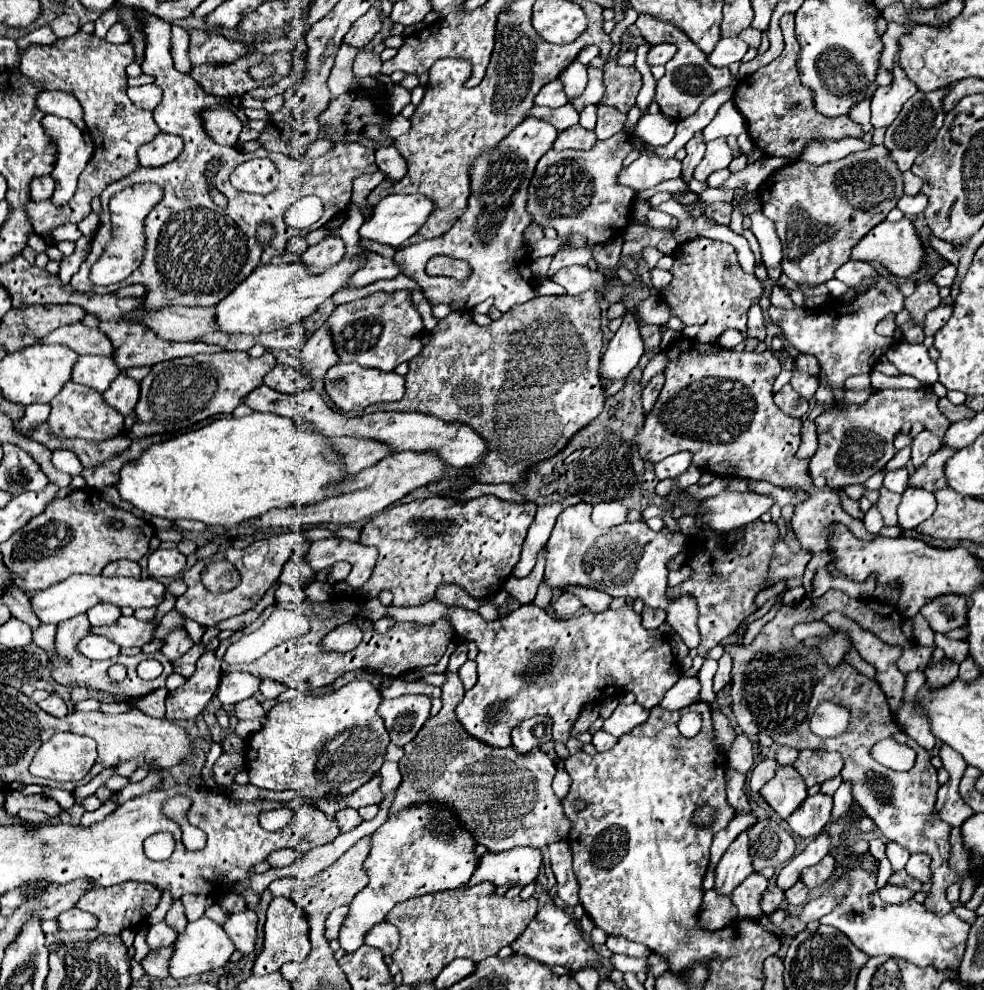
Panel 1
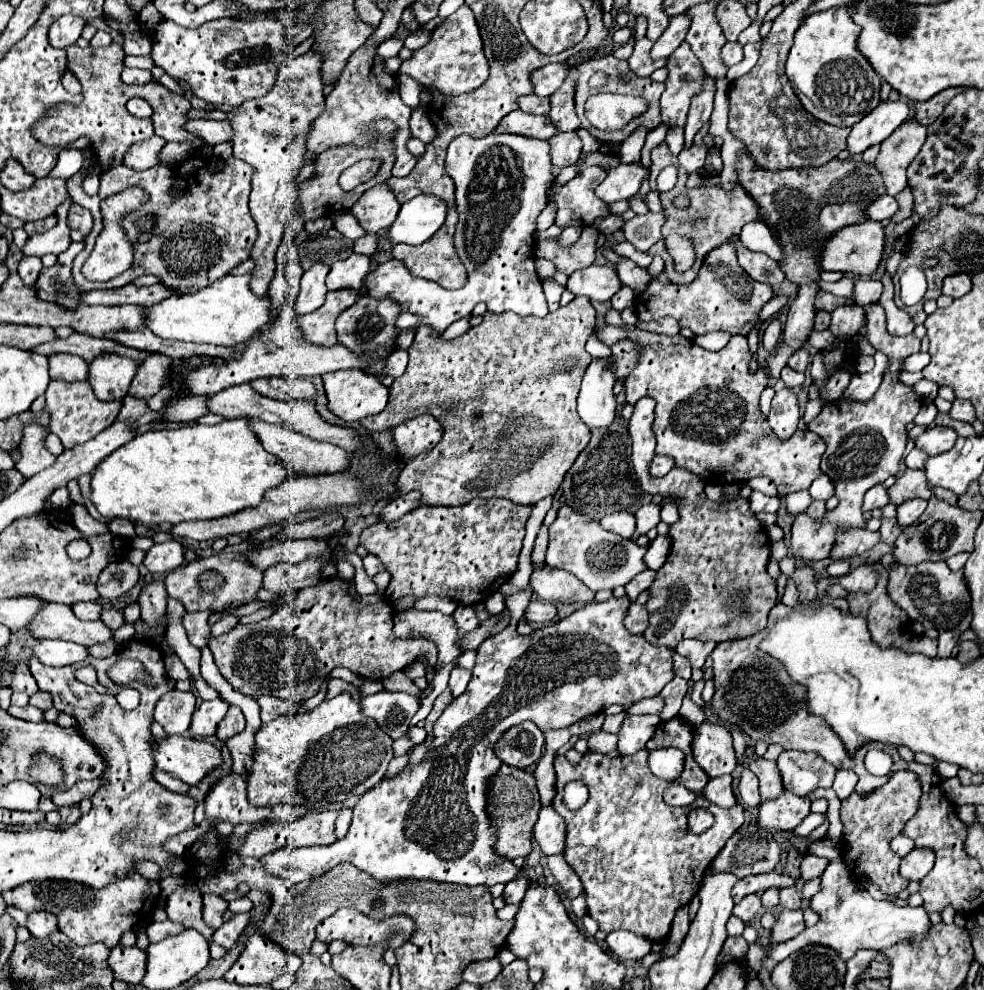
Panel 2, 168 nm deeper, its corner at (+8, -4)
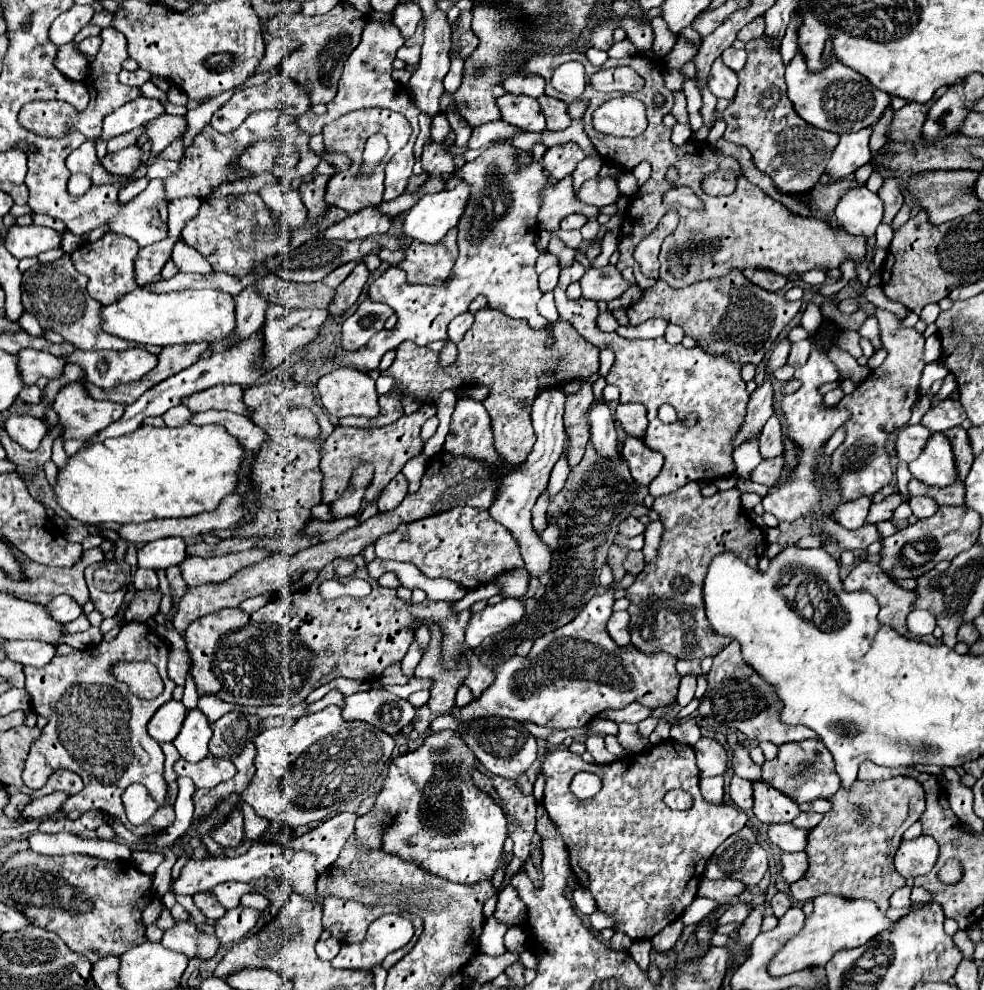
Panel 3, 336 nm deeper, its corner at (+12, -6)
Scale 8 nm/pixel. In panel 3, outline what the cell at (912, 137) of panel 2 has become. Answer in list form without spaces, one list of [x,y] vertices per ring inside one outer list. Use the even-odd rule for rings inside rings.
[[[888,175],[884,179],[884,185],[878,191],[880,199],[884,201],[884,223],[892,223],[894,215],[900,211],[904,199],[902,199],[902,191],[900,191],[900,183],[894,175]]]

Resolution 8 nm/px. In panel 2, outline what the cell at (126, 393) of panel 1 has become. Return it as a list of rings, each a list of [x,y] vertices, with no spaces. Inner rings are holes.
[[[104,353],[96,359],[92,359],[88,381],[100,401],[112,401],[112,399],[124,399],[130,387],[130,381],[134,379],[138,365],[142,361],[122,357],[116,353]]]

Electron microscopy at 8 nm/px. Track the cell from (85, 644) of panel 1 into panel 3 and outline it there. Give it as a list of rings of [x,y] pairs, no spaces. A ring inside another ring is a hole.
[[[4,641],[4,651],[12,661],[32,667],[46,667],[56,657],[56,647],[40,641]]]

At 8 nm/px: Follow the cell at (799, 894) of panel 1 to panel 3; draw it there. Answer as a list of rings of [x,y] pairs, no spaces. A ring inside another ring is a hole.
[[[778,891],[778,893],[770,899],[770,907],[772,907],[772,911],[774,911],[774,915],[776,915],[776,917],[782,917],[782,915],[792,907],[790,895],[788,895],[788,893]]]

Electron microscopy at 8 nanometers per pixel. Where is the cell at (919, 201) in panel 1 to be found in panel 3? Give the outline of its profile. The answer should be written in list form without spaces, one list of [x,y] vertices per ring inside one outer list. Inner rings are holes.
[[[866,187],[848,191],[836,207],[836,223],[852,235],[874,235],[884,215],[884,203]]]

